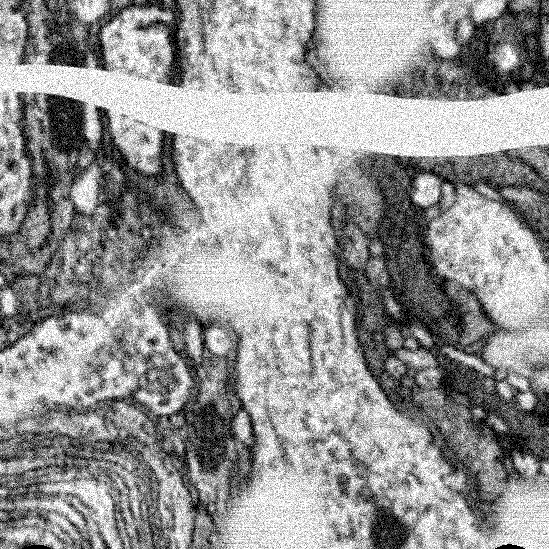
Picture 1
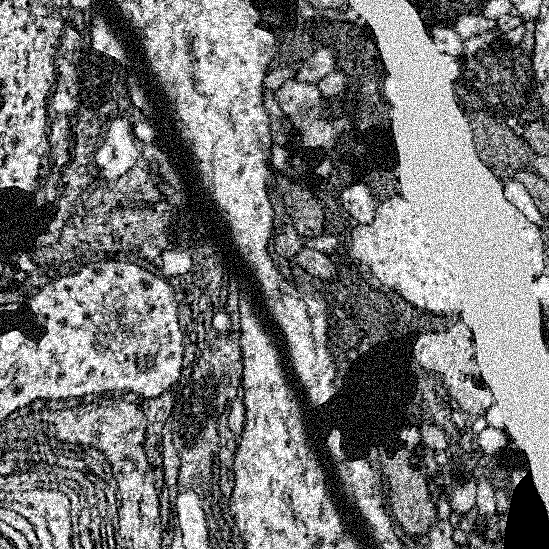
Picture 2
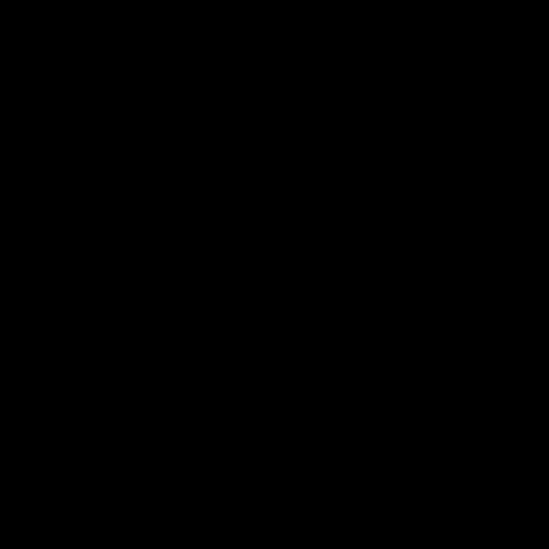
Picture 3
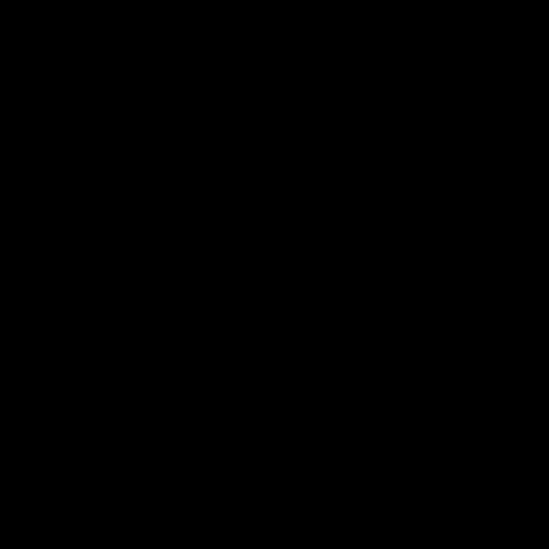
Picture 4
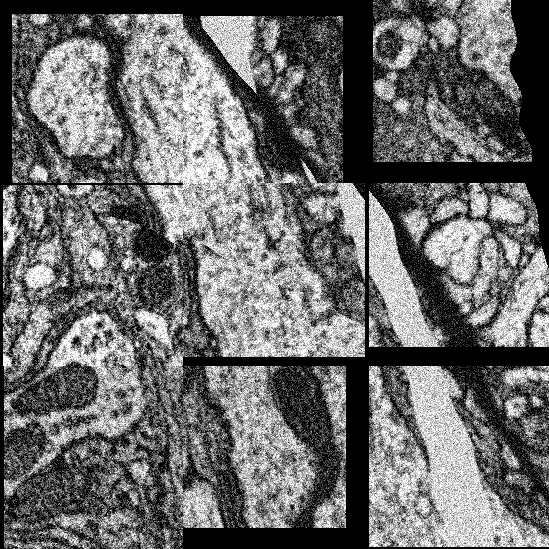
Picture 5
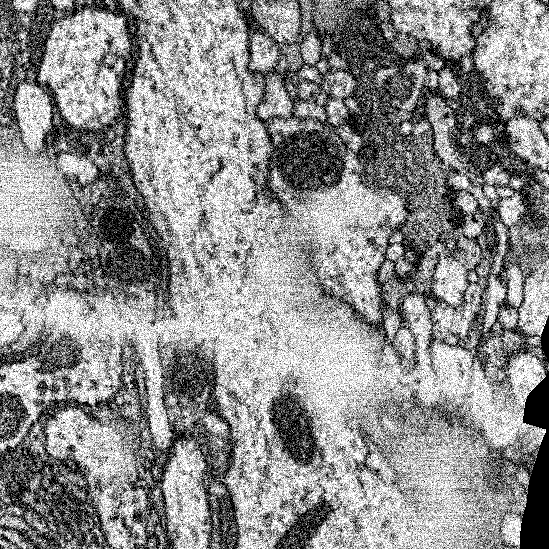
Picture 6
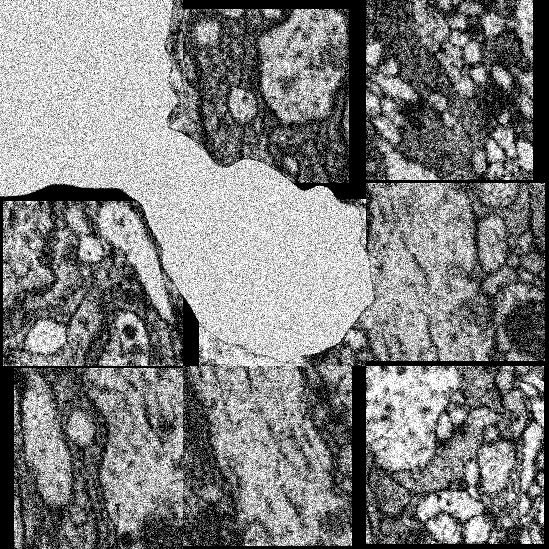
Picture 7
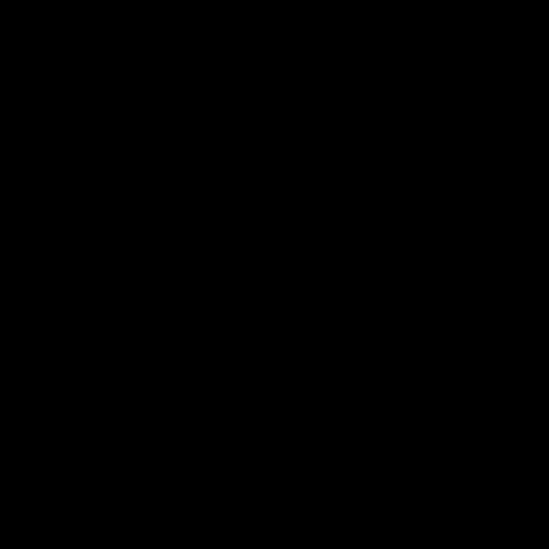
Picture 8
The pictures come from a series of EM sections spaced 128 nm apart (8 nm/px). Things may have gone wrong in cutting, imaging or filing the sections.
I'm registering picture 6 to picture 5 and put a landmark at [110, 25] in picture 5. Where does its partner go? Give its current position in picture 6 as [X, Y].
[120, 14]

